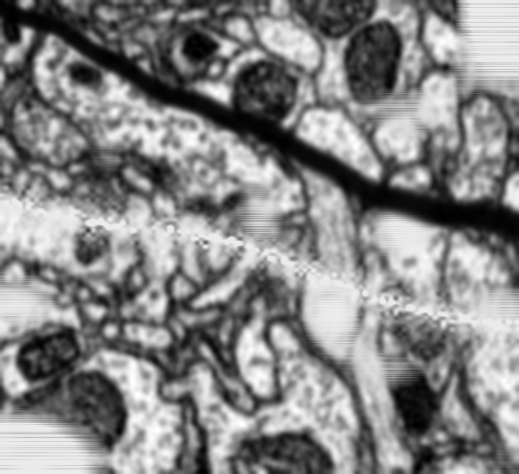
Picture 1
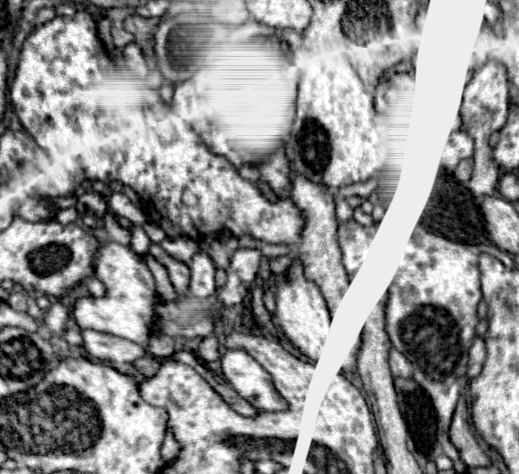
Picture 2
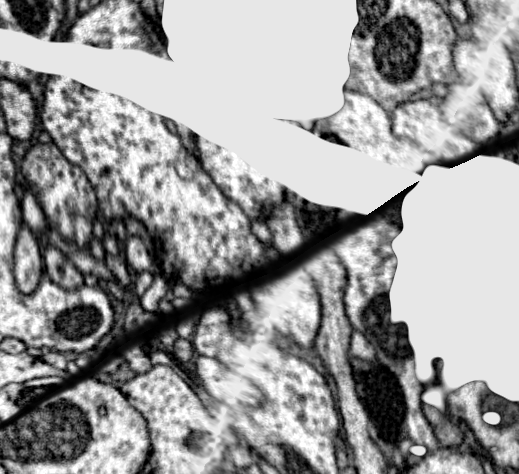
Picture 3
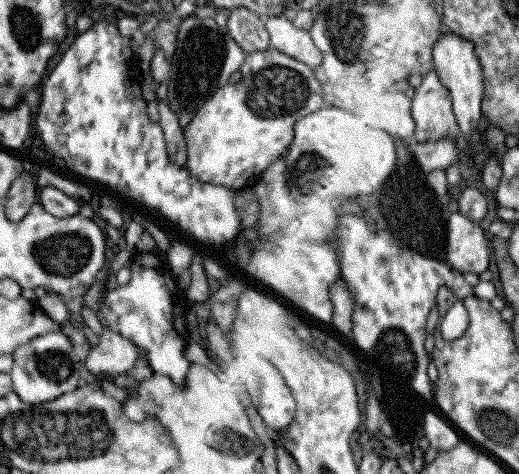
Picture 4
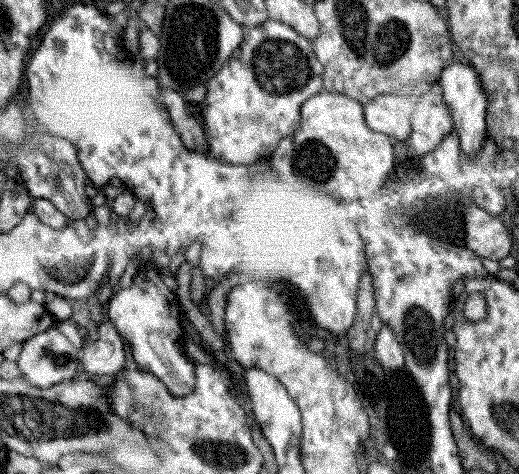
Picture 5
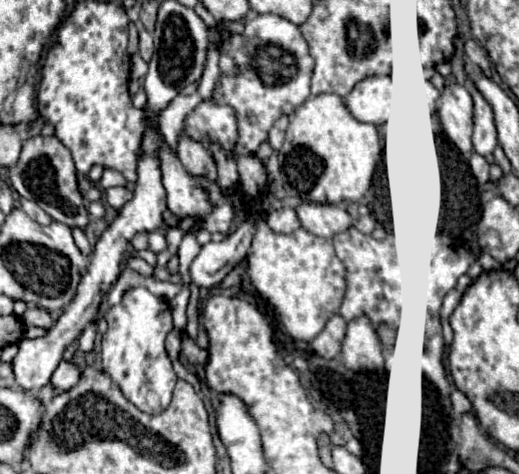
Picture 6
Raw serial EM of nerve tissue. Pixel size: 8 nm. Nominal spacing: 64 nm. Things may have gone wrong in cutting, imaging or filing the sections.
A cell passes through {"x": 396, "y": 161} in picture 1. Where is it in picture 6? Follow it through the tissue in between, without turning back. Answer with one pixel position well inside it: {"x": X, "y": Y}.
{"x": 376, "y": 101}

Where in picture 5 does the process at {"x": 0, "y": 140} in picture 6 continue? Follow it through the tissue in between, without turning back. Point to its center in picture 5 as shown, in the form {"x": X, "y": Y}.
{"x": 9, "y": 123}

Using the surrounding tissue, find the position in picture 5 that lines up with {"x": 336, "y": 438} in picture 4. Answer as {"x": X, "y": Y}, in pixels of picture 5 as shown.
{"x": 342, "y": 450}

